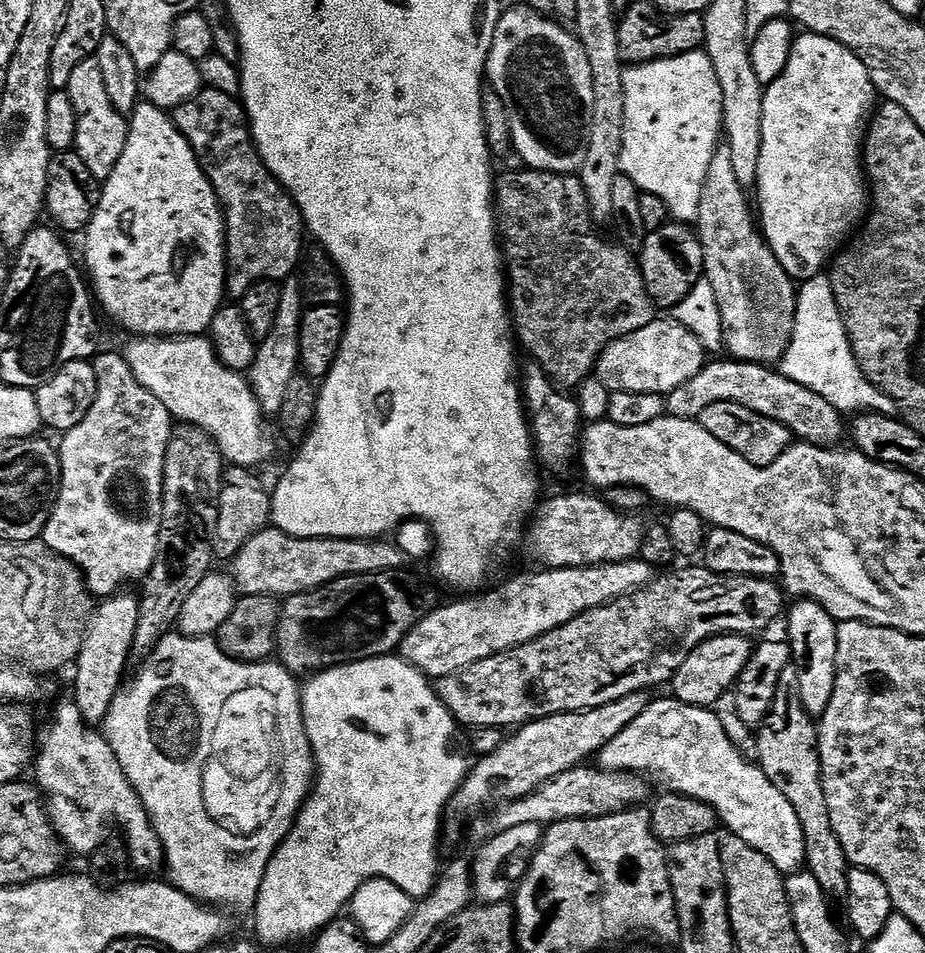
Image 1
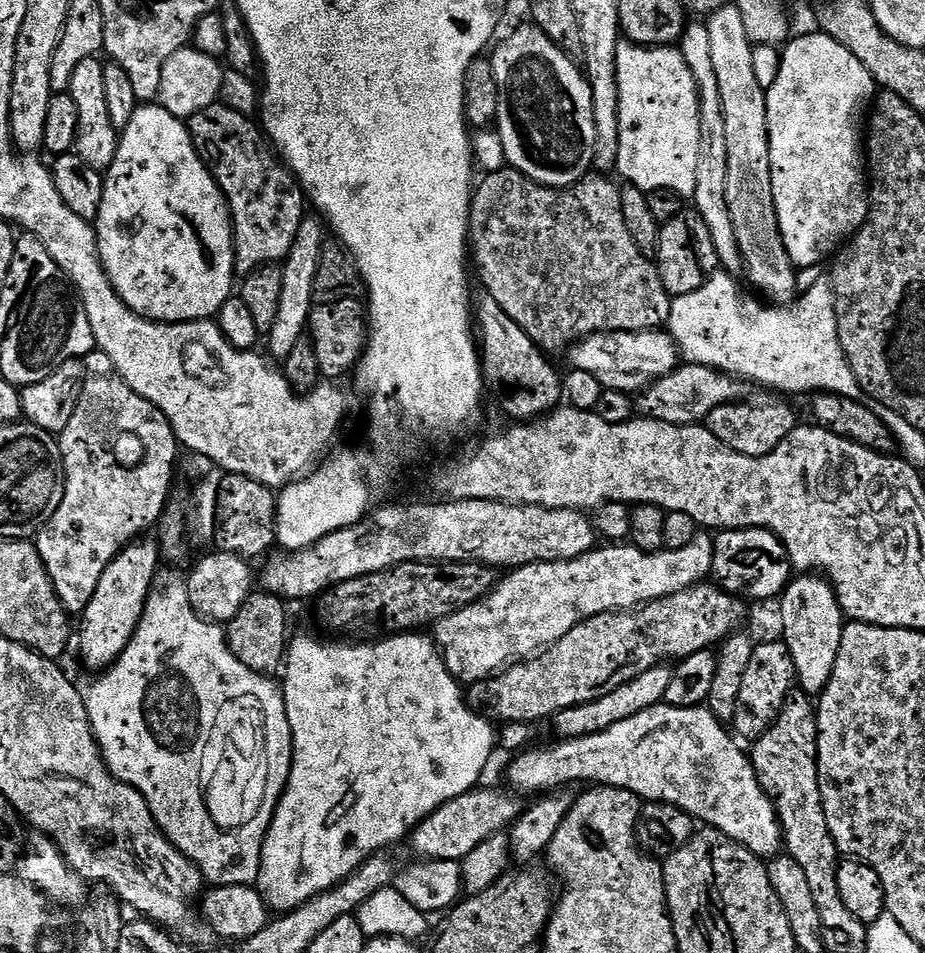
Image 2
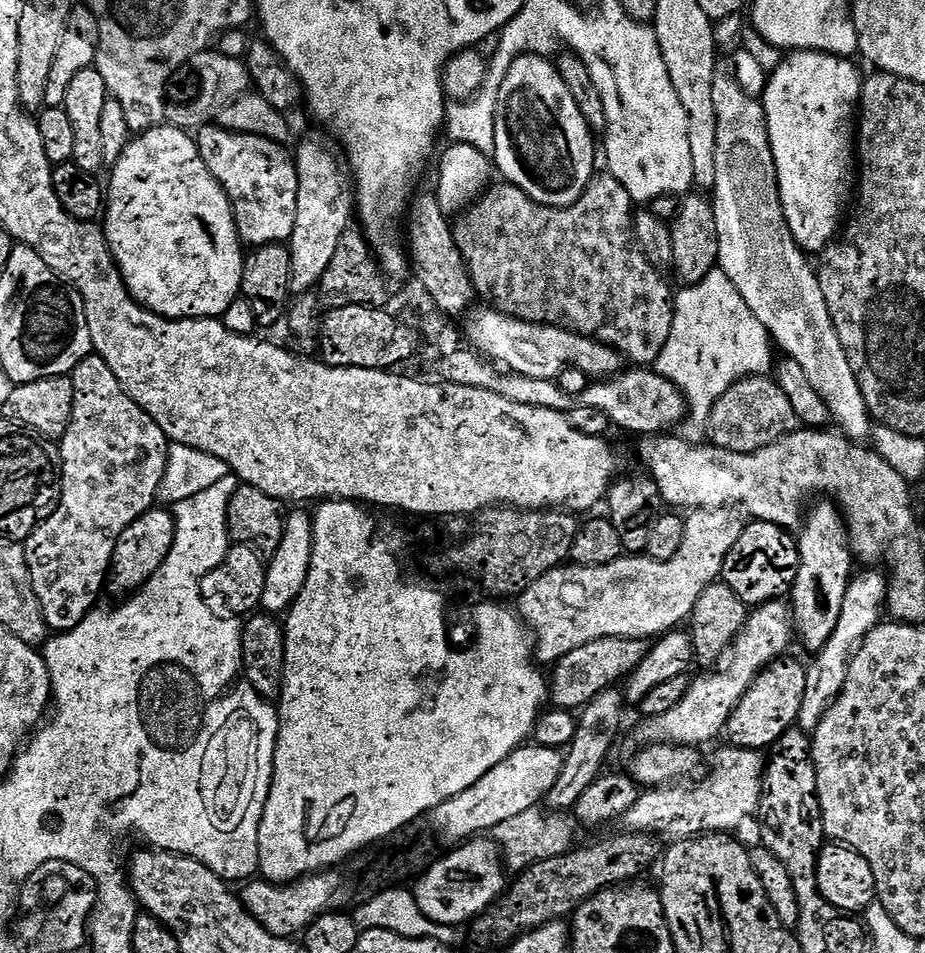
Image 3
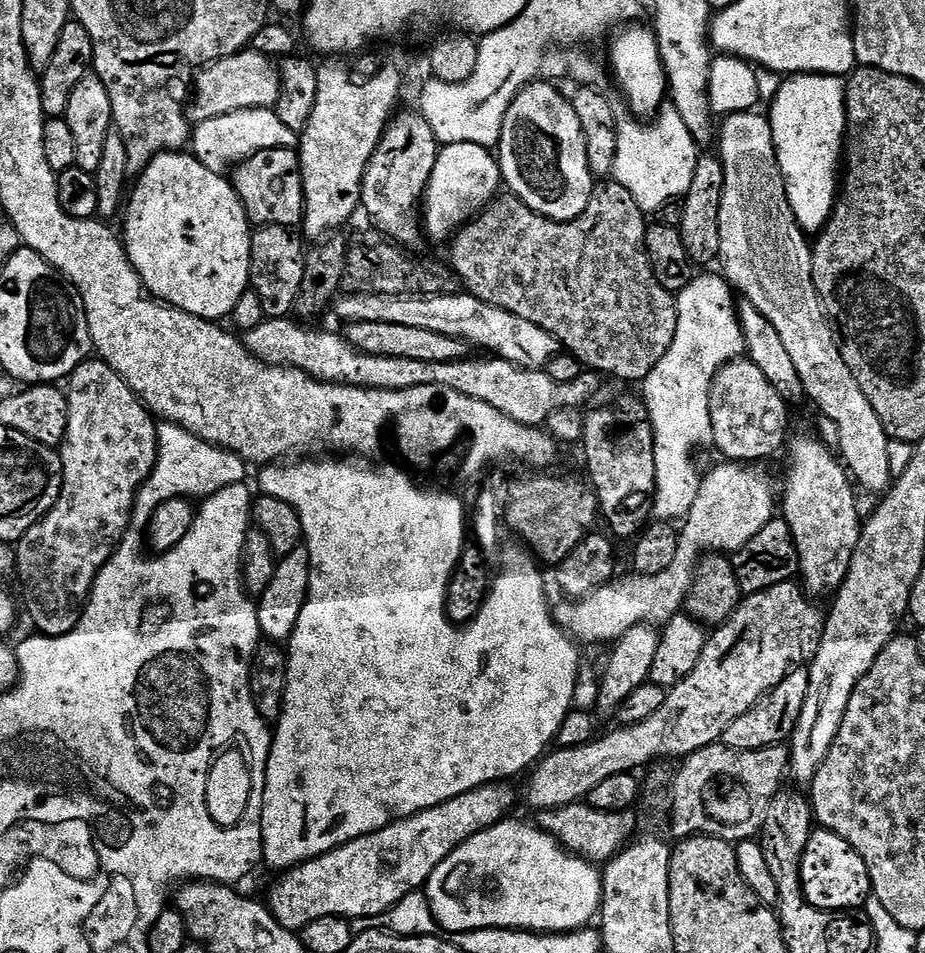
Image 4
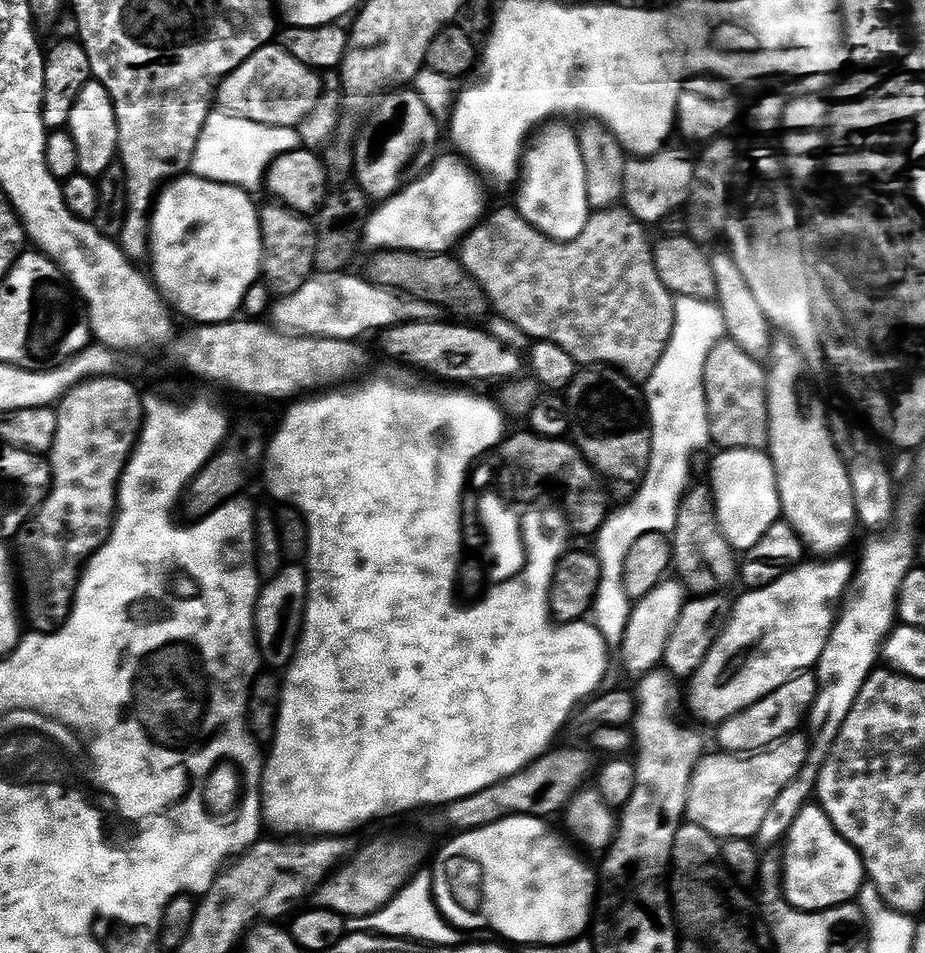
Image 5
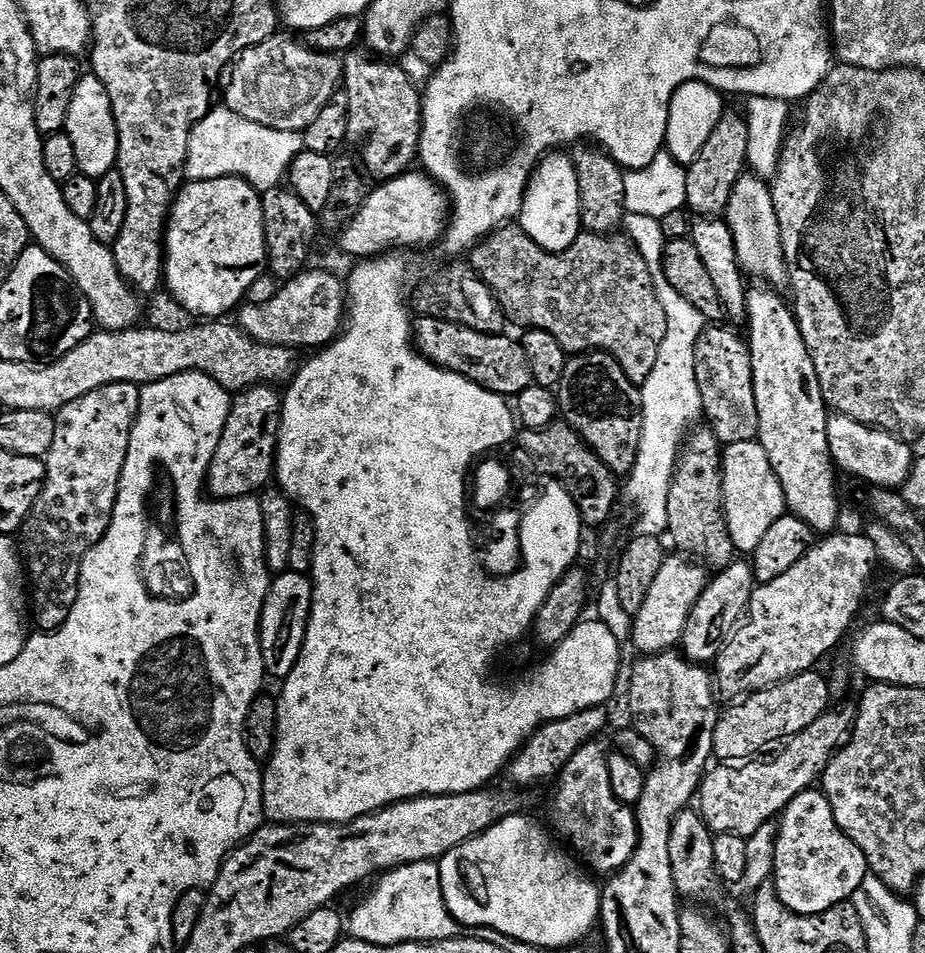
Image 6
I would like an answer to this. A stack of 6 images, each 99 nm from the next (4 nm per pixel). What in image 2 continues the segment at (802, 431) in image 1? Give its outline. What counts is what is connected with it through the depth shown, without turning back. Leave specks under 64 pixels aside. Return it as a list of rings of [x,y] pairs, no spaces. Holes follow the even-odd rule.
[[[685,363],[670,375],[655,380],[638,396],[638,412],[641,417],[684,428],[687,424],[699,425],[707,421],[708,415],[718,406],[740,402],[745,399],[749,385],[739,378],[733,378],[716,368],[706,368],[701,364]]]

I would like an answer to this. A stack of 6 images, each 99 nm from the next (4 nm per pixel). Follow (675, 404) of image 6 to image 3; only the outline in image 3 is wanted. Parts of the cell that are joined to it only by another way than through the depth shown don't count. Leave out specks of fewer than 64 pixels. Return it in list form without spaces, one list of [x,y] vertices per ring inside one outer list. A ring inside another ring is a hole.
[[[713,270],[706,274],[706,278],[702,278],[700,284],[690,284],[679,290],[681,292],[677,291],[674,296],[674,322],[670,338],[656,360],[654,370],[670,382],[674,382],[674,386],[678,386],[688,399],[689,413],[682,425],[682,436],[689,442],[700,442],[703,441],[700,439],[705,439],[706,425],[713,406],[718,402],[718,398],[722,398],[722,394],[726,394],[726,390],[730,390],[730,386],[734,386],[739,380],[745,380],[748,376],[763,376],[773,371],[774,344],[767,329],[754,316],[724,272]]]

